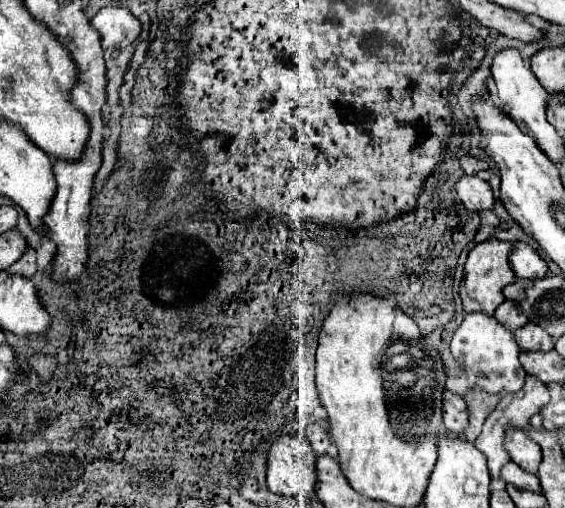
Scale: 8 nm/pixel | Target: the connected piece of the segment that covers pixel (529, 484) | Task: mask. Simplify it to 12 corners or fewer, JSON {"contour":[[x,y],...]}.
{"contour":[[509,462],[501,480],[523,490],[541,492],[537,474]]}

